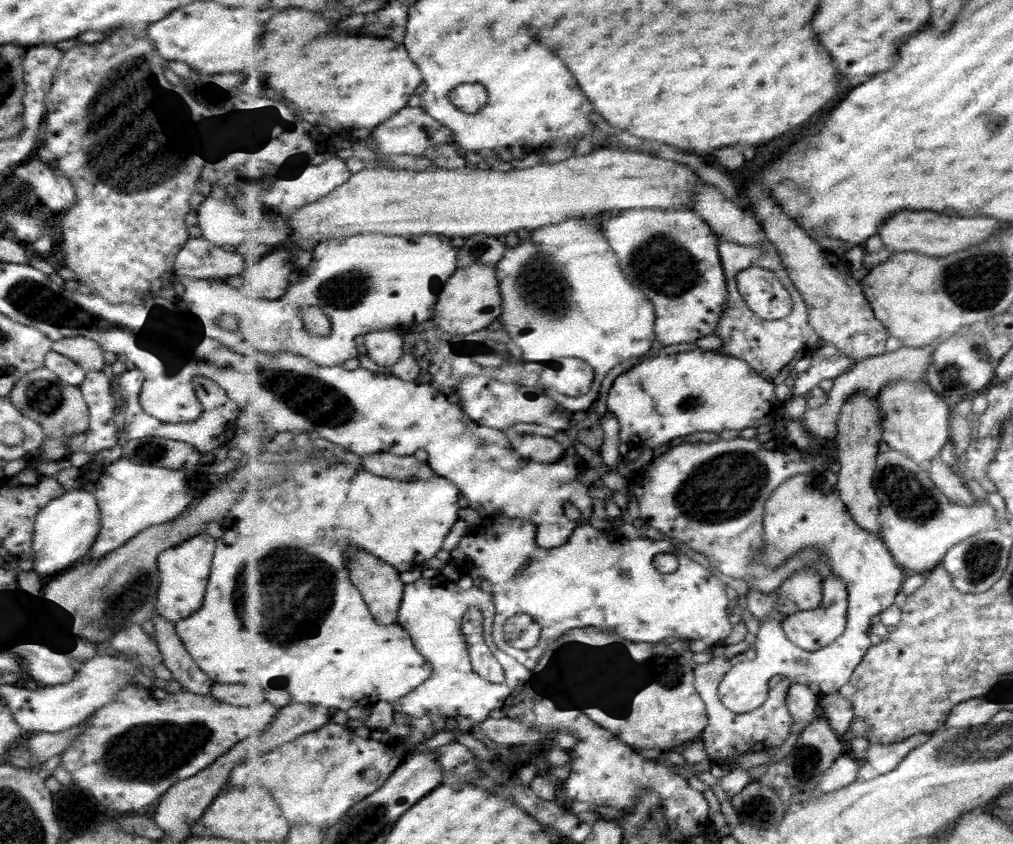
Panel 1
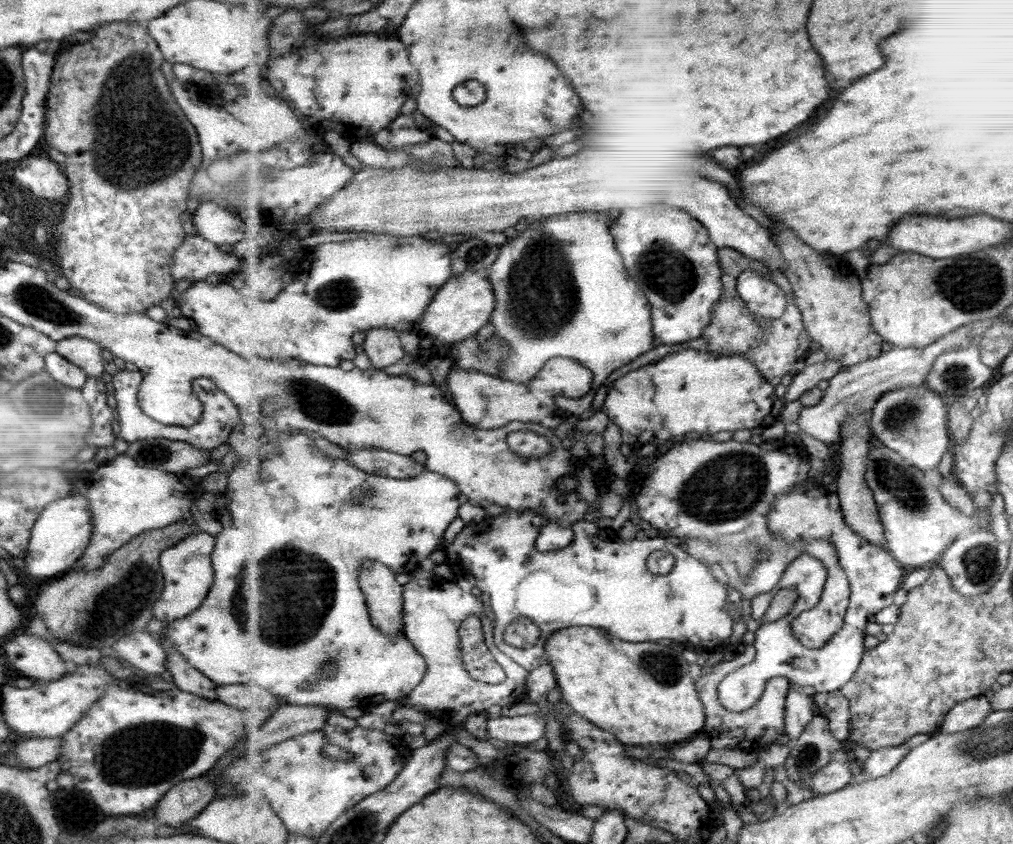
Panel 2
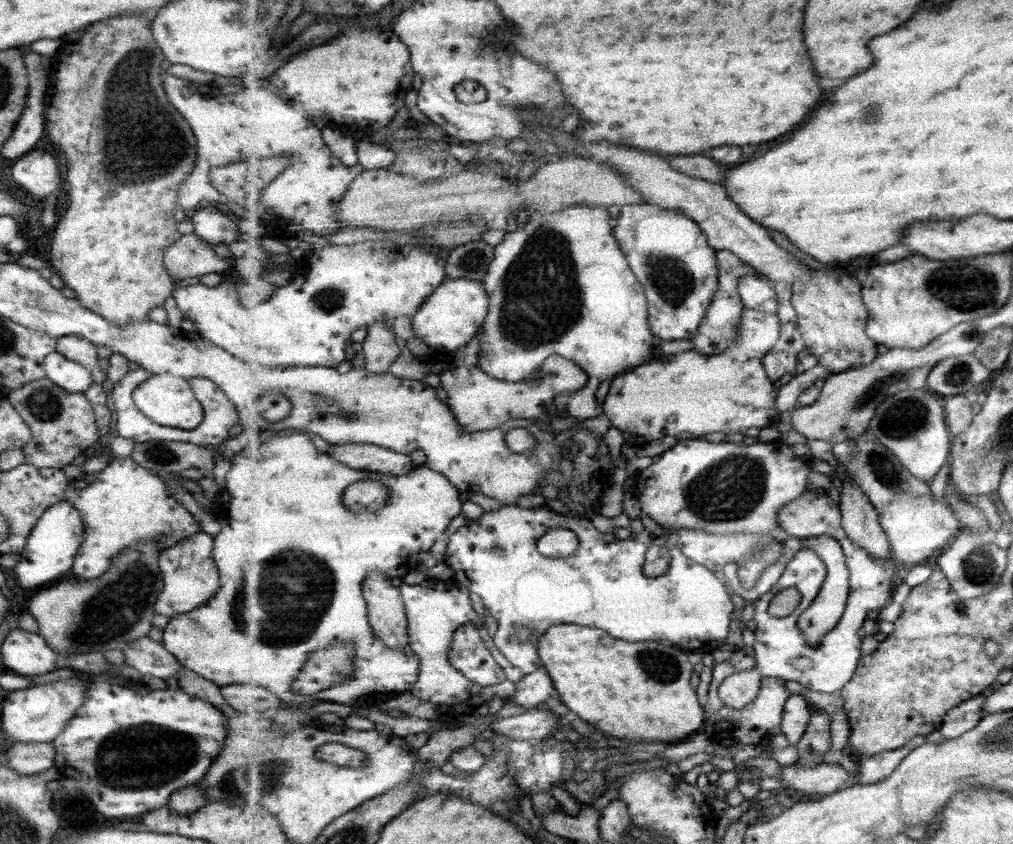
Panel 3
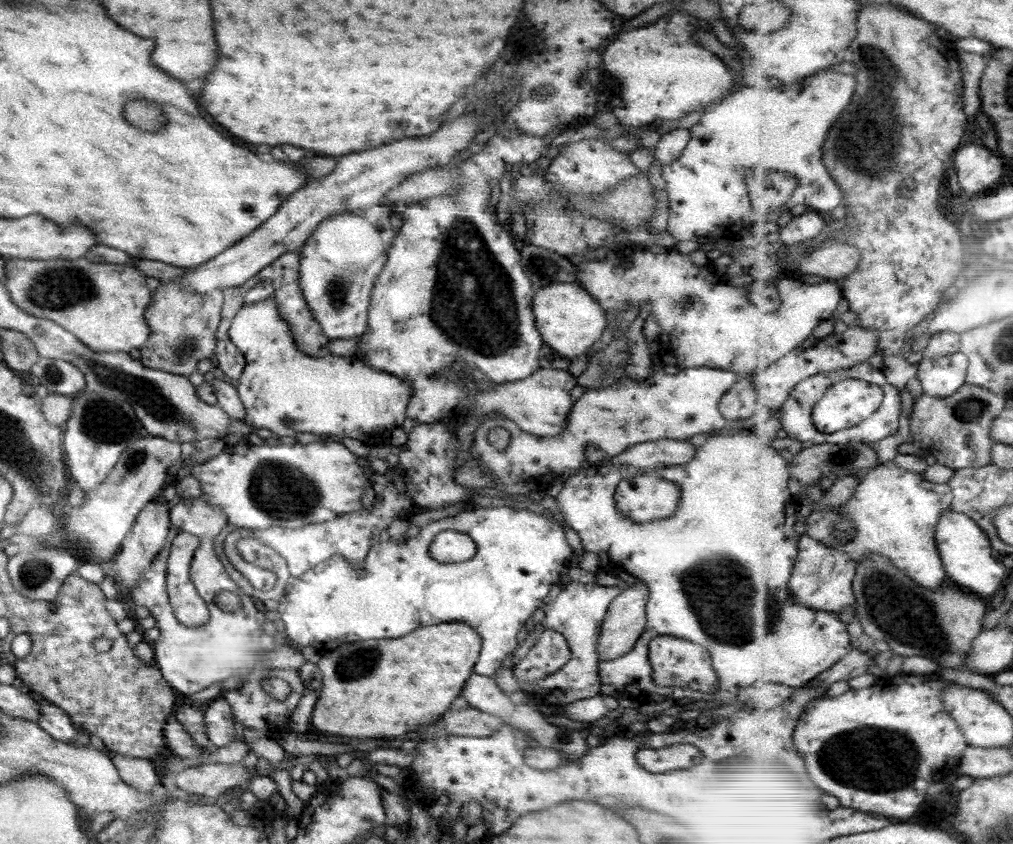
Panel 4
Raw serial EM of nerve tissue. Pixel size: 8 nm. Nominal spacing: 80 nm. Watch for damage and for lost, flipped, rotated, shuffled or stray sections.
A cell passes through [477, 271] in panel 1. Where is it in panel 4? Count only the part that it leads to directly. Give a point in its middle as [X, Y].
[569, 322]

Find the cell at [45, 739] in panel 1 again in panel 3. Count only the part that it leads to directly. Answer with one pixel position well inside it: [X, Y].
[26, 759]

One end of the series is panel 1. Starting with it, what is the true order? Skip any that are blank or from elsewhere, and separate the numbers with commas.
1, 2, 3, 4

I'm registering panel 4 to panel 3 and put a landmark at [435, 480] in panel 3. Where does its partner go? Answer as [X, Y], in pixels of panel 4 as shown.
[577, 480]

